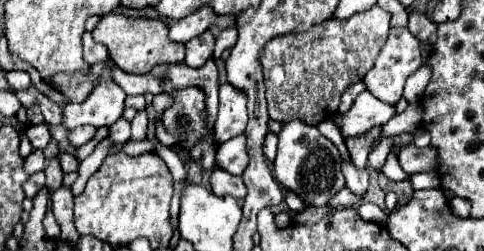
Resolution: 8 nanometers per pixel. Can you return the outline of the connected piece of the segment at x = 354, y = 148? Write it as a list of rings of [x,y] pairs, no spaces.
[[[381,126],[379,128],[371,128],[367,138],[349,138],[345,144],[347,144],[347,150],[351,154],[351,162],[355,168],[363,170],[367,166],[367,154],[371,152],[371,142],[379,136],[381,132]]]

